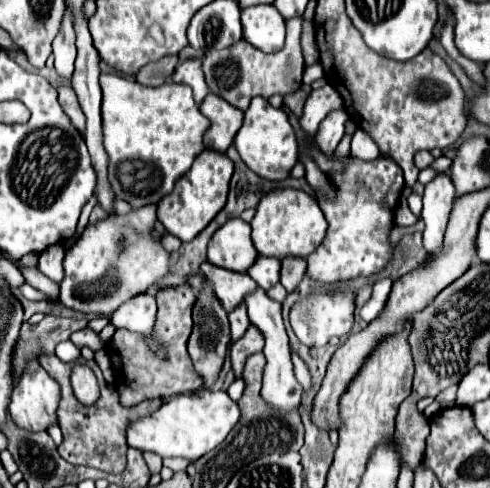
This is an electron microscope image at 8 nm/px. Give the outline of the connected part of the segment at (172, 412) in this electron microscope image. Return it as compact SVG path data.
M196 390L190 394L174 396L168 402L164 402L154 414L136 420L128 426L126 438L128 446L138 448L140 452L156 452L162 458L166 456L182 456L190 462L202 458L210 450L214 450L228 432L236 426L240 420L238 404L226 394L226 392L214 392L214 390Z

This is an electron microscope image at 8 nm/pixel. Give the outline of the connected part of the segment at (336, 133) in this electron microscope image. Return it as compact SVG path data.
M342 108L342 110L330 112L320 123L314 141L324 154L330 154L330 152L336 150L338 142L344 136L344 124L346 124L346 120L348 120L348 114Z

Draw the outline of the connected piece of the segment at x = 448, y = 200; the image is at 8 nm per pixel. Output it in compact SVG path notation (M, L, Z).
M440 172L432 182L426 184L424 190L424 208L422 208L422 220L426 224L424 228L424 248L430 254L436 254L442 246L444 230L448 224L448 216L454 204L454 184L448 172Z

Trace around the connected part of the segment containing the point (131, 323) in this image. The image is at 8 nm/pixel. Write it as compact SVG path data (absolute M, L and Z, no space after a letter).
M150 294L134 296L132 300L124 302L110 318L110 324L114 324L114 328L126 328L130 332L142 334L144 342L148 342L154 356L166 360L166 348L152 336L154 322L156 322L156 300Z

